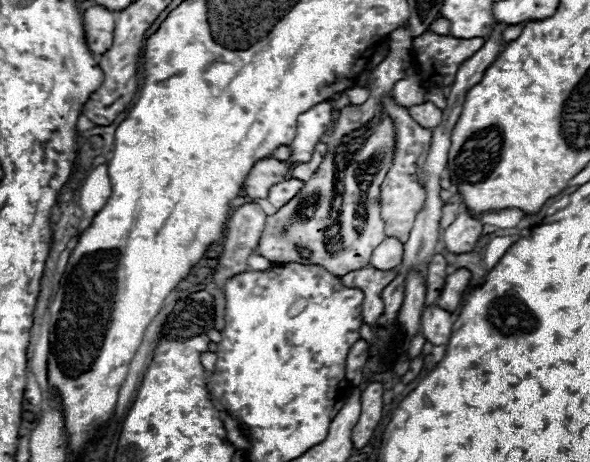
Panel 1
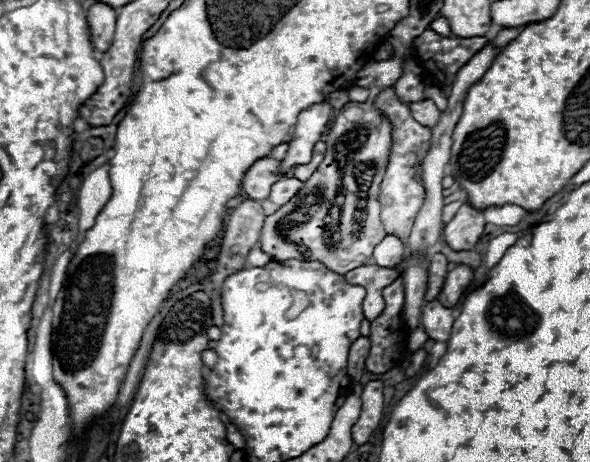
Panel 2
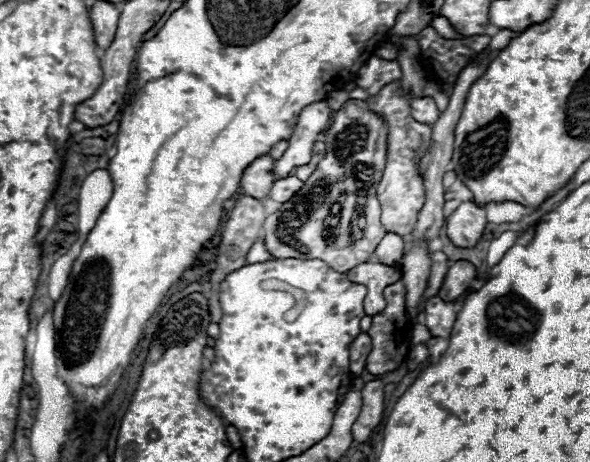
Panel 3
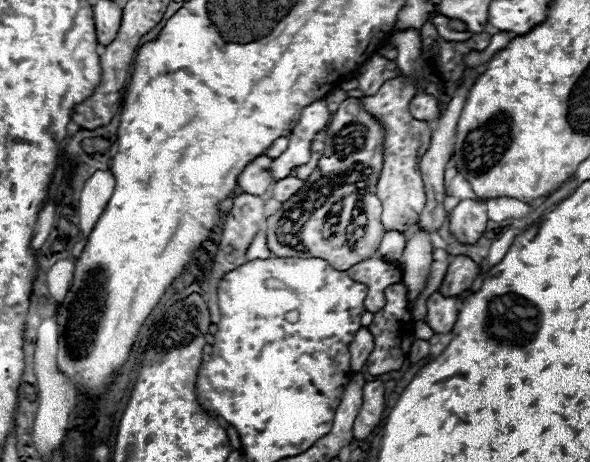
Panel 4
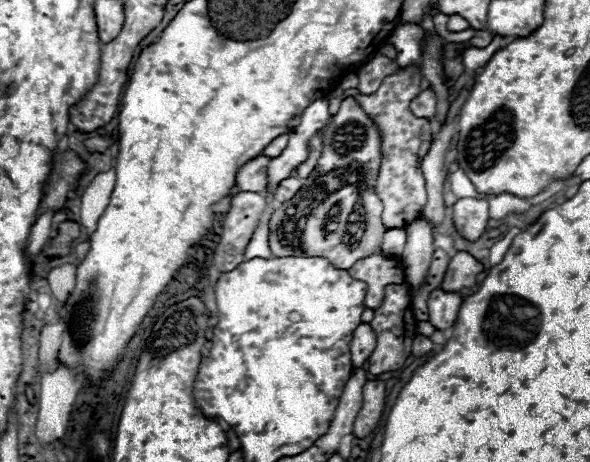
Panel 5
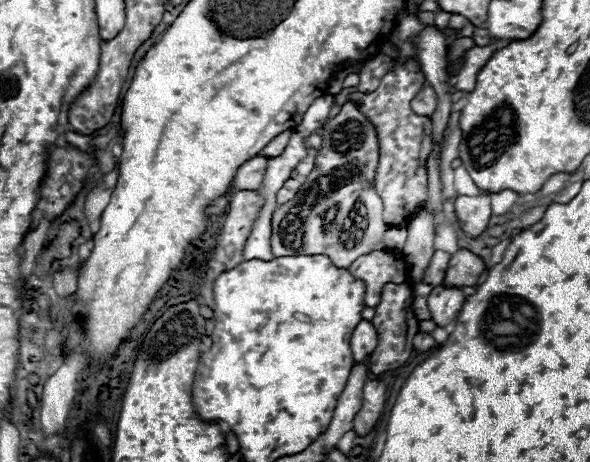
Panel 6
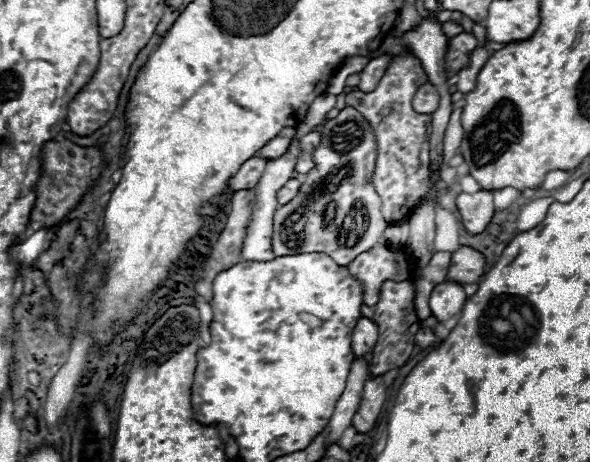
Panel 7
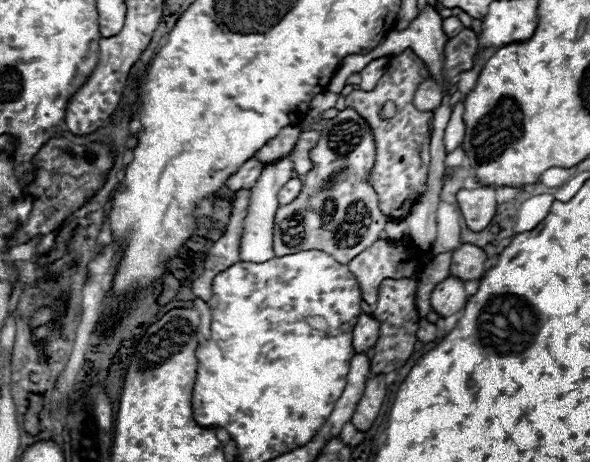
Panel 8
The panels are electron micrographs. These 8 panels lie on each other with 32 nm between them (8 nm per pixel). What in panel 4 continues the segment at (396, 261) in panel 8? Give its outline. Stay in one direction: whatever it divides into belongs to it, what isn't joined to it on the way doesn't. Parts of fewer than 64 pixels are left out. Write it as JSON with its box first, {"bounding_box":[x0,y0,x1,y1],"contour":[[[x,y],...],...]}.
{"bounding_box":[348,258,402,312],"contour":[[[368,258],[348,270],[348,276],[356,282],[366,284],[368,294],[364,300],[364,308],[368,312],[378,312],[384,308],[384,288],[402,280],[402,270],[398,264],[388,264],[380,258]]]}

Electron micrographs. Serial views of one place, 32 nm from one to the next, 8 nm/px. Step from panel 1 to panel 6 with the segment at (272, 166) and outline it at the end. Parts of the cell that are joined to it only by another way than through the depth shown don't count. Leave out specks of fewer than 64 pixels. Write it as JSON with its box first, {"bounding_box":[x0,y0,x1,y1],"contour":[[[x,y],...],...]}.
{"bounding_box":[232,156,268,190],"contour":[[[256,156],[256,158],[244,162],[238,168],[232,186],[236,190],[260,190],[262,182],[264,182],[266,164],[268,164],[268,158],[264,158],[264,156]]]}

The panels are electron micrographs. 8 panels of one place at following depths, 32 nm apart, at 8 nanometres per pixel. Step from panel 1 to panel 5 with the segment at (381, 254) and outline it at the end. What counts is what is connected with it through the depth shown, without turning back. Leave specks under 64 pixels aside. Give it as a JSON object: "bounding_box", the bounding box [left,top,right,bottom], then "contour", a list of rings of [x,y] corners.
{"bounding_box":[380,230,406,258],"contour":[[[386,230],[384,240],[380,244],[380,254],[390,256],[390,258],[400,258],[400,252],[404,250],[406,244],[406,232],[404,230]]]}

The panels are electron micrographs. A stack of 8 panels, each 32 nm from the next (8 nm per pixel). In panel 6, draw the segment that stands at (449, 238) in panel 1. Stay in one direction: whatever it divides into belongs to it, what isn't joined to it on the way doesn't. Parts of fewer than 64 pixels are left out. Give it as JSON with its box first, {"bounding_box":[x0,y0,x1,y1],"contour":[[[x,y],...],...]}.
{"bounding_box":[454,194,490,238],"contour":[[[478,194],[478,196],[460,196],[454,202],[456,220],[460,224],[460,230],[476,238],[480,236],[488,222],[490,222],[490,194]]]}

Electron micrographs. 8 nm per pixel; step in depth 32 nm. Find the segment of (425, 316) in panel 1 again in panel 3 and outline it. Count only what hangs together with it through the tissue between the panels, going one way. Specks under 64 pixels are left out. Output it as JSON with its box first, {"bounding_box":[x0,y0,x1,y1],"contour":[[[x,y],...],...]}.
{"bounding_box":[424,296,458,338],"contour":[[[438,296],[426,300],[424,304],[424,326],[428,326],[434,338],[448,338],[458,314],[458,306],[452,302],[442,302]]]}

